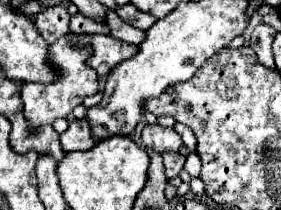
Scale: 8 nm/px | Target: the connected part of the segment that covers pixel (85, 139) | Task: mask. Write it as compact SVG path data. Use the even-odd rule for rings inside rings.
M76 119L70 123L70 127L60 135L60 143L62 147L68 151L86 151L94 145L94 139L90 135L88 129L88 121L86 119Z

